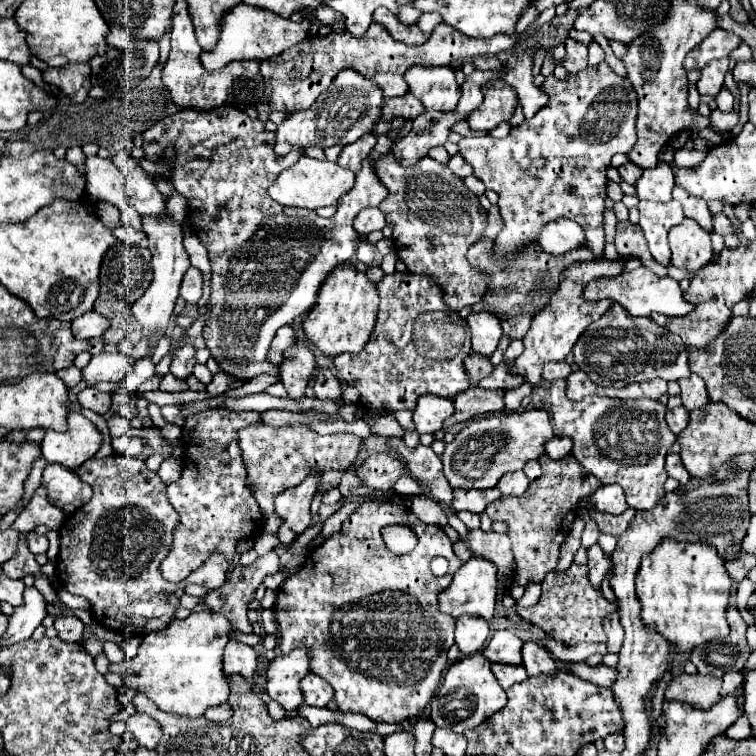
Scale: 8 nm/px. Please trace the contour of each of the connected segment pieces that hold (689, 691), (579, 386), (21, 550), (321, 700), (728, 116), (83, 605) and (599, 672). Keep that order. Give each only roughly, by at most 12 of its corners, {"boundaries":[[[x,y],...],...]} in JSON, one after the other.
{"boundaries":[[[742,673],[678,675],[664,701],[698,709],[734,693]],[[584,371],[566,379],[566,395],[574,401],[586,395],[614,397],[612,387],[600,387]],[[20,537],[16,557],[2,569],[8,579],[36,575],[40,565]],[[314,673],[300,681],[304,703],[326,707],[332,687]],[[714,113],[710,125],[718,131],[730,131],[738,123],[738,113]],[[66,589],[58,591],[58,599],[66,607],[90,609],[84,597],[70,595]],[[566,663],[574,675],[602,687],[612,687],[618,673],[604,663]]]}

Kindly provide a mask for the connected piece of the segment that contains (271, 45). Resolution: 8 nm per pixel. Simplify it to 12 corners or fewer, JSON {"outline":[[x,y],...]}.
{"outline":[[240,3],[224,15],[208,71],[232,61],[274,59],[310,23]]}

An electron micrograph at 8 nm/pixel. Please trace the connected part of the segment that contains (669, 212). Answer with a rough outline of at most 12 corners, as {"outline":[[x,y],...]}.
{"outline":[[640,201],[640,227],[652,257],[668,267],[668,231],[681,204]]}

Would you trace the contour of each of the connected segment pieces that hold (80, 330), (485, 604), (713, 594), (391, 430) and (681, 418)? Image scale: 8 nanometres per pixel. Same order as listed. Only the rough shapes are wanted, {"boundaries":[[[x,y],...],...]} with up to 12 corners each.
{"boundaries":[[[94,311],[72,321],[76,339],[98,339],[110,321]],[[472,557],[438,595],[438,609],[492,623],[496,565]],[[666,539],[636,575],[642,619],[680,651],[728,637],[712,545]],[[390,413],[370,415],[373,433],[396,437],[403,428]],[[680,405],[666,409],[666,423],[674,435],[688,425],[688,411]]]}

